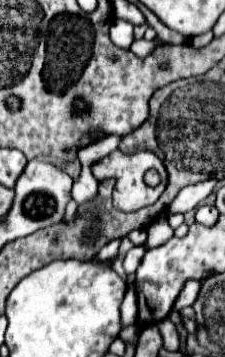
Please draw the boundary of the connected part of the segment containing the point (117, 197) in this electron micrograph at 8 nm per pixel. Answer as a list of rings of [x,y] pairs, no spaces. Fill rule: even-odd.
[[[114,150],[104,157],[100,163],[96,163],[92,167],[94,177],[96,179],[106,179],[106,177],[114,177],[116,179],[116,187],[114,187],[114,207],[120,211],[138,211],[142,207],[154,205],[158,201],[158,197],[162,195],[168,182],[167,171],[164,167],[163,161],[152,151],[142,150],[133,155],[126,155],[120,150]],[[160,168],[160,185],[158,187],[148,187],[142,177],[148,169]]]

